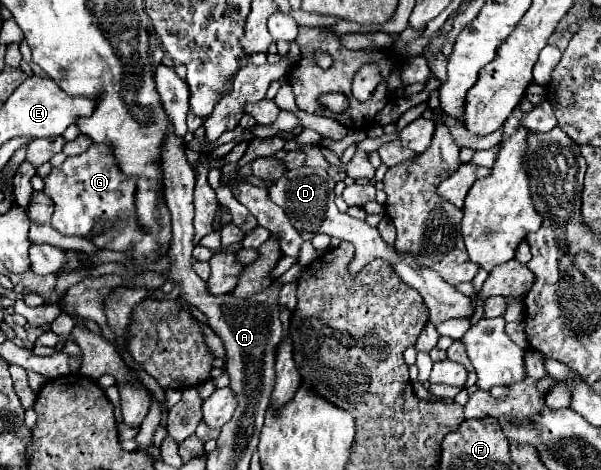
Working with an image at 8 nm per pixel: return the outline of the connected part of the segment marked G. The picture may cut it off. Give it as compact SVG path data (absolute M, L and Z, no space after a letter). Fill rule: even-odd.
M90 145L88 151L76 157L66 157L62 167L52 169L50 175L44 179L44 193L54 203L52 213L52 227L62 235L78 235L92 241L98 249L112 249L112 251L126 251L130 249L132 241L138 241L142 231L138 229L136 215L134 215L134 195L136 183L132 177L126 177L106 145Z

